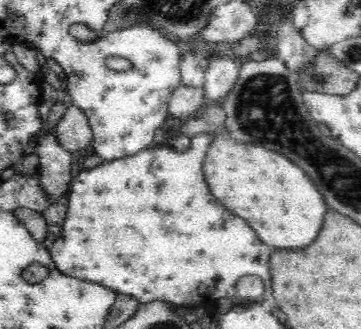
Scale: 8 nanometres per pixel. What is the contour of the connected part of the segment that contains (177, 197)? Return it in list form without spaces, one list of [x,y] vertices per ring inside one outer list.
[[[212,132],[199,133],[191,138],[192,142],[190,147],[186,151],[182,151],[182,153],[174,151],[168,144],[155,145],[153,148],[144,149],[136,155],[102,162],[89,170],[85,170],[85,168],[80,170],[75,177],[74,183],[71,183],[70,193],[68,193],[68,209],[65,222],[62,225],[63,230],[60,238],[56,238],[53,241],[50,249],[56,267],[66,275],[90,281],[94,284],[101,284],[107,289],[114,290],[116,293],[134,296],[134,298],[142,303],[162,300],[174,306],[191,306],[194,303],[200,303],[200,301],[205,302],[208,299],[214,301],[214,299],[219,300],[223,297],[236,297],[236,285],[245,275],[256,275],[256,277],[260,277],[264,281],[266,293],[268,291],[272,293],[272,287],[270,287],[270,279],[268,277],[270,277],[271,272],[269,257],[273,254],[274,249],[261,242],[257,233],[248,225],[245,219],[241,217],[234,217],[232,219],[230,210],[220,205],[220,202],[212,195],[208,184],[206,184],[202,165],[211,142],[215,141],[215,136],[216,134]]]

